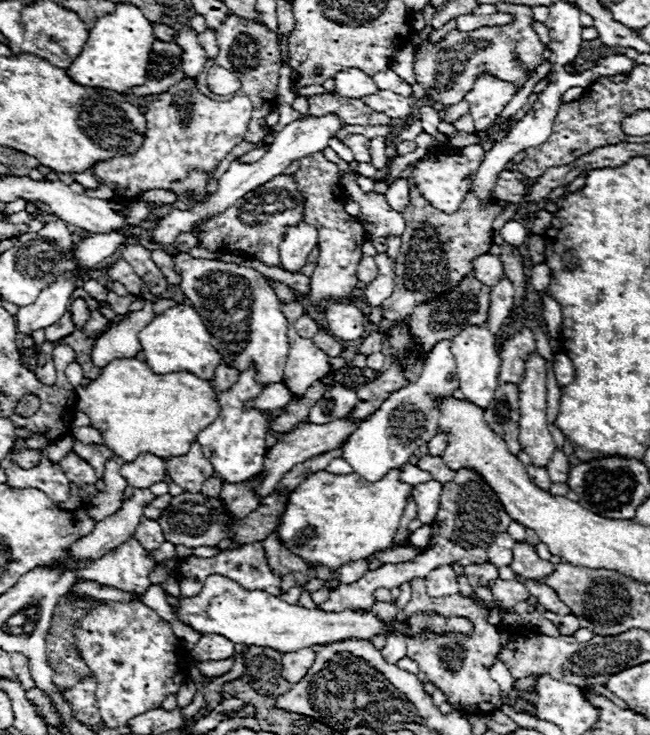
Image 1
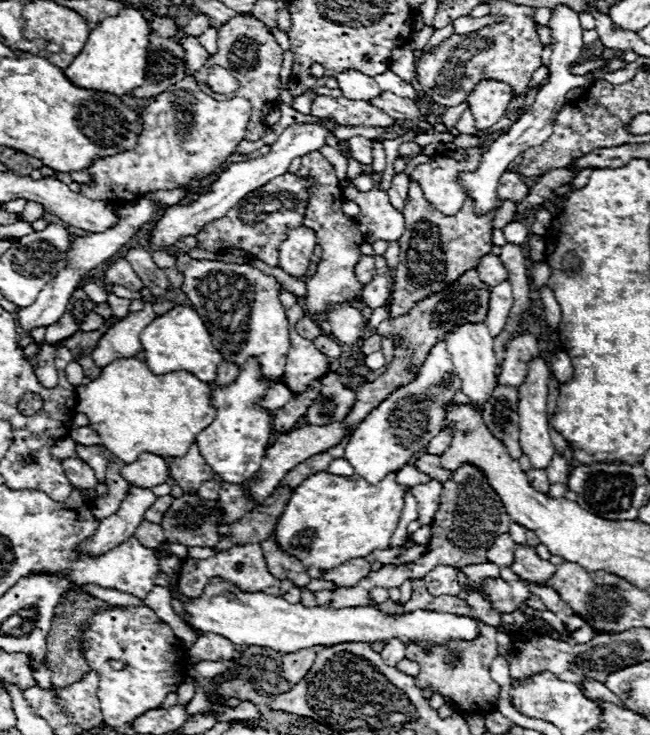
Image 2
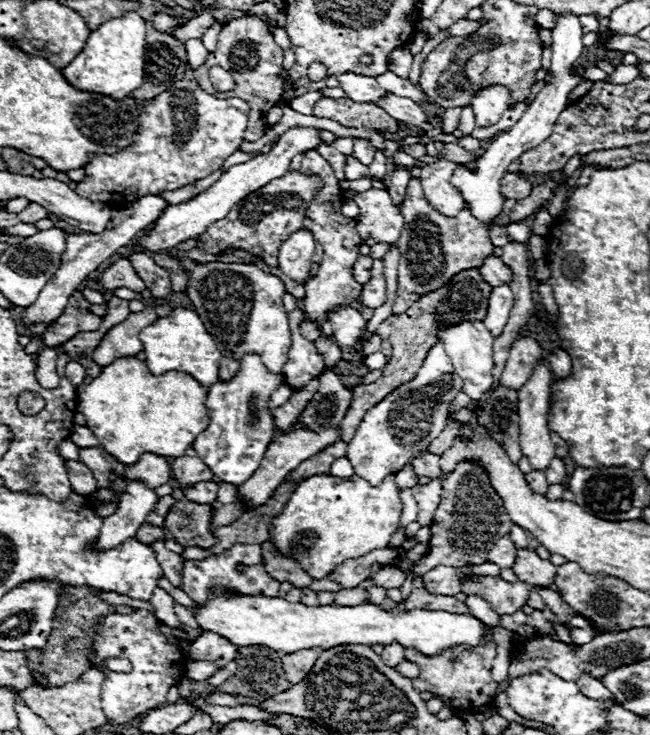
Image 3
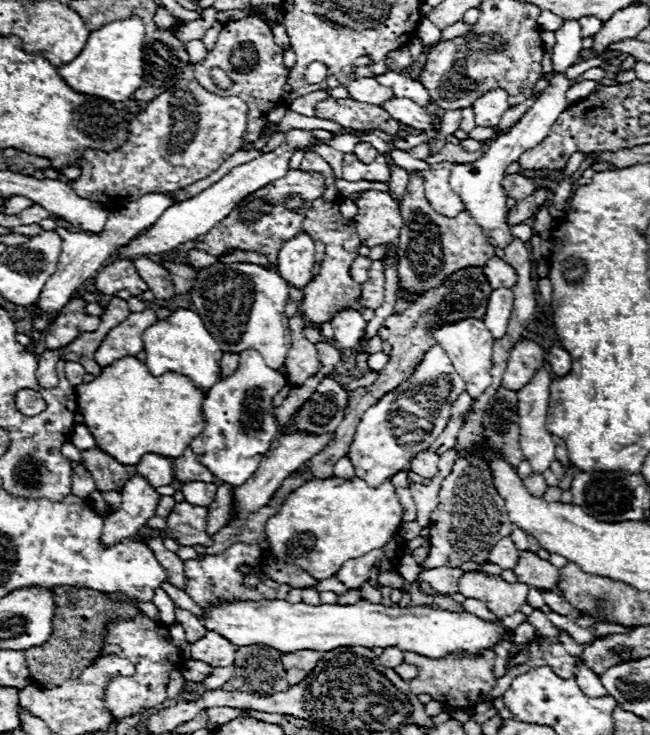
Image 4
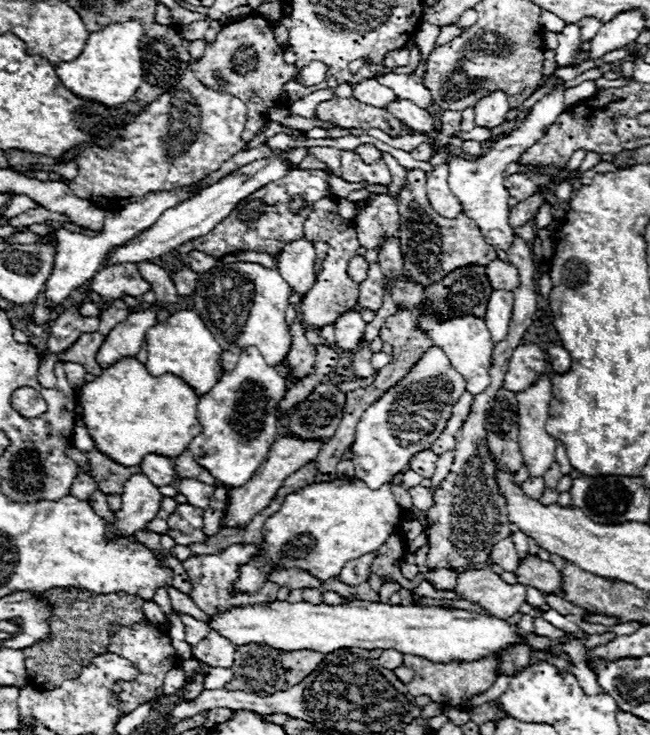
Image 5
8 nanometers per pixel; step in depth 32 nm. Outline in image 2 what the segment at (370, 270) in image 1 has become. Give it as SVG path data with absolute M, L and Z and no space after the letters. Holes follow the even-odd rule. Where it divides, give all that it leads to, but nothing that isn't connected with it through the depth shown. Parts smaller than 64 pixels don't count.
M360 256L354 272L356 272L356 280L360 280L362 284L372 280L372 276L374 276L374 258L372 256Z

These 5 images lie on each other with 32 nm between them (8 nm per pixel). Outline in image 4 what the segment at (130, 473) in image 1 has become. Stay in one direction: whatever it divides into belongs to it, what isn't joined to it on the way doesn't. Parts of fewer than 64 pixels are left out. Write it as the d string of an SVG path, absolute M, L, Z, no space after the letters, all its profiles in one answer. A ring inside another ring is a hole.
M144 454L140 464L136 464L136 472L132 476L144 476L154 488L170 484L174 480L172 460L158 454Z

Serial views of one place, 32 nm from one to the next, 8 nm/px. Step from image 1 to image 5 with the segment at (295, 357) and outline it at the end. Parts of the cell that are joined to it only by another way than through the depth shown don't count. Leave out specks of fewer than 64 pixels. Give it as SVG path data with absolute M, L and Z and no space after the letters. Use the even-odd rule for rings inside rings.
M298 318L294 320L294 324L290 328L290 334L292 334L292 348L290 348L288 356L286 356L286 362L294 370L294 376L300 380L304 376L308 376L308 372L312 370L316 352L314 352L312 344L306 342L304 324Z

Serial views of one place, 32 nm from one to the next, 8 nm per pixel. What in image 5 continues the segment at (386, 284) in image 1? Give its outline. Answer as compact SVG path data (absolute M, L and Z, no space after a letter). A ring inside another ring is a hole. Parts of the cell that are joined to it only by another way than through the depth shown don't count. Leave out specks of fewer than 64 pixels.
M370 264L368 268L368 278L360 284L360 296L358 296L358 306L368 308L376 312L382 306L382 272L378 264Z

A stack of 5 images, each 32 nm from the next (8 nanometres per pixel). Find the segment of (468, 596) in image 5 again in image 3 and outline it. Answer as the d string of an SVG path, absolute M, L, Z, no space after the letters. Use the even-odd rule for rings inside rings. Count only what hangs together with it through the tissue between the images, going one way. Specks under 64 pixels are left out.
M464 576L460 580L460 592L466 596L480 596L498 614L514 614L526 604L524 582L504 582L500 576Z

